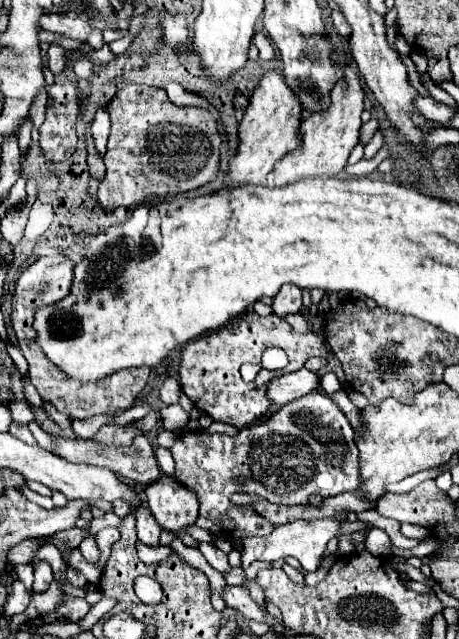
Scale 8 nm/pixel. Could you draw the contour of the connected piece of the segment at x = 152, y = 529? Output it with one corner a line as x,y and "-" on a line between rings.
144,501
134,507
134,519
136,519
138,539
140,539
144,545
156,547
162,529
160,529
160,525
156,525
156,521
152,521
152,513
150,513
150,509
144,505

